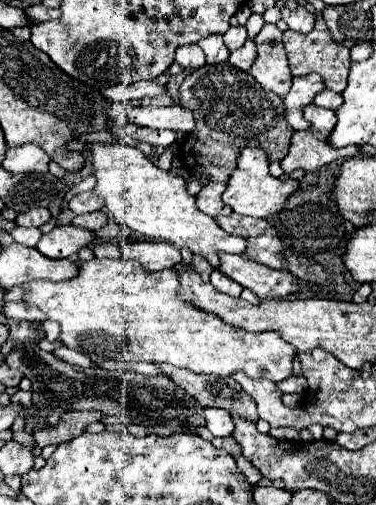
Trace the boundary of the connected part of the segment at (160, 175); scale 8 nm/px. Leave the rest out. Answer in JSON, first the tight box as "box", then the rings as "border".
{"box":[91,144,247,268],"border":[[[93,144],[91,152],[97,176],[95,192],[103,198],[105,210],[111,212],[119,224],[125,224],[143,236],[169,242],[177,248],[189,248],[193,254],[207,258],[213,268],[221,266],[221,252],[239,256],[245,254],[247,240],[221,230],[215,218],[197,208],[195,196],[187,192],[185,180],[157,168],[139,148],[127,144]]]}

